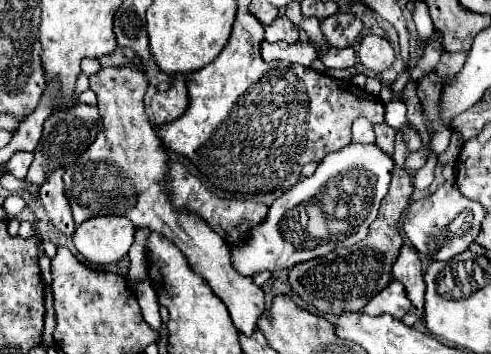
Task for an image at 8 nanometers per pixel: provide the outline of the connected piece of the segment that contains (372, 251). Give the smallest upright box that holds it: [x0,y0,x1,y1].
[289,168,413,314]

